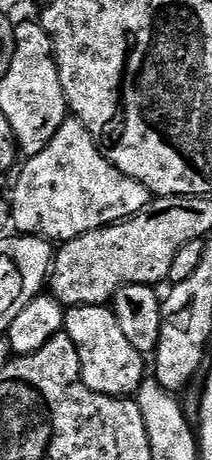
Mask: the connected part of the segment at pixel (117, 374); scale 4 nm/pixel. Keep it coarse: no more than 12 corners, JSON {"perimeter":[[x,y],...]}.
{"perimeter":[[112,306],[68,308],[81,380],[136,396],[147,359]]}

